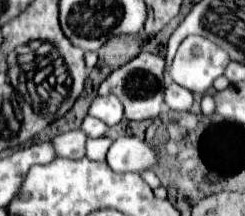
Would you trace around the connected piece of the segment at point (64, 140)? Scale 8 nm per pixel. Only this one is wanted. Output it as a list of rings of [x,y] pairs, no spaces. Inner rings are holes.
[[[70,130],[66,134],[56,136],[52,142],[56,146],[56,154],[64,158],[84,158],[86,156],[86,134],[82,130]]]

